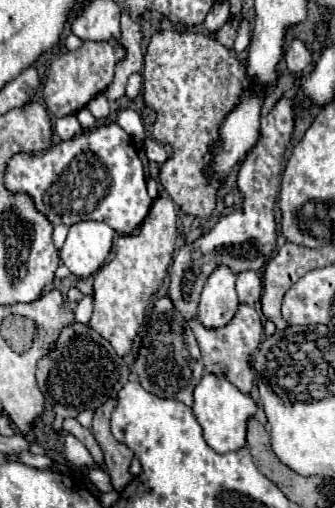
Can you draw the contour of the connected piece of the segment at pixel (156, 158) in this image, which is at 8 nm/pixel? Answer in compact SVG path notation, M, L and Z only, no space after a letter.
M152 142L150 144L152 148L150 148L150 152L148 152L148 148L146 148L146 154L148 154L148 160L150 162L156 162L156 164L162 164L162 162L166 162L166 150L164 150L164 146L162 144L158 144L158 142Z

